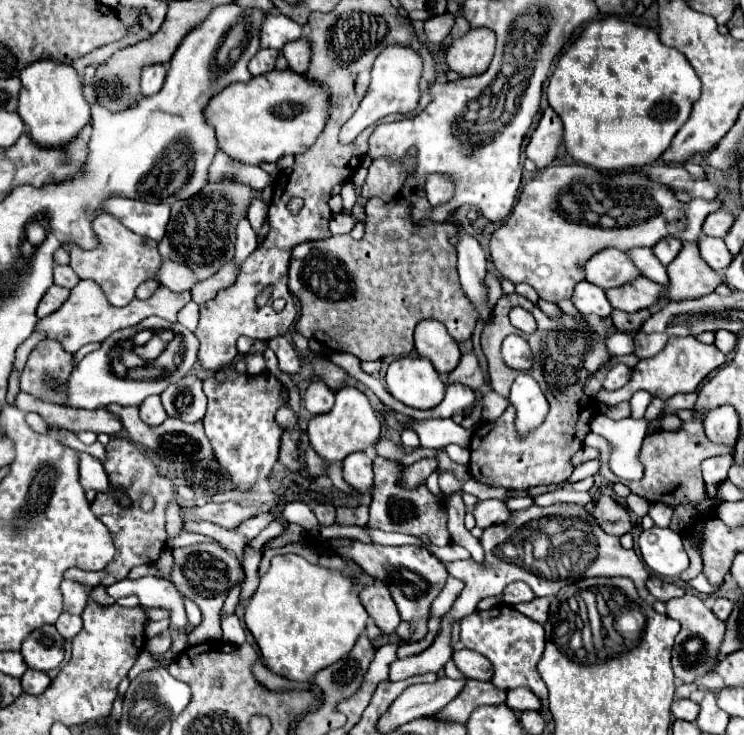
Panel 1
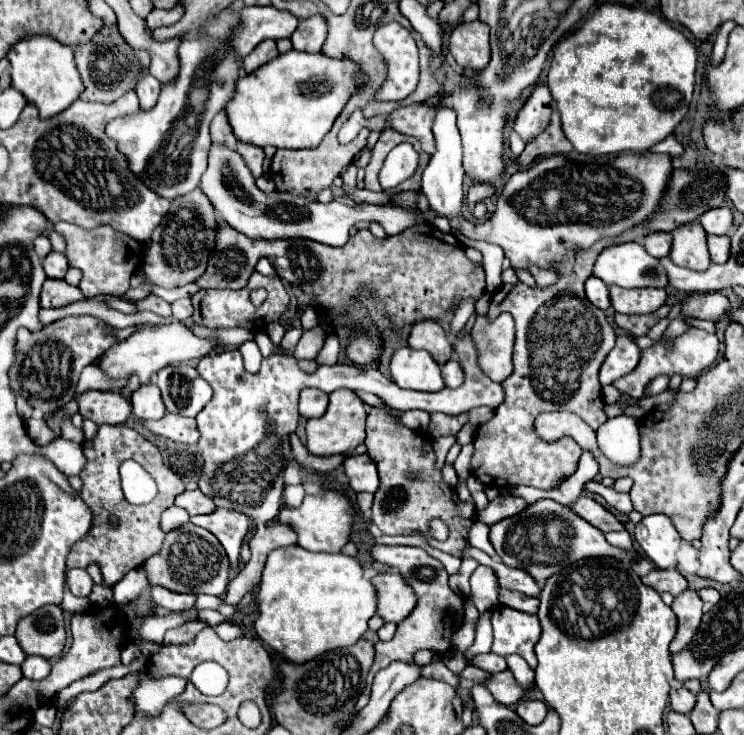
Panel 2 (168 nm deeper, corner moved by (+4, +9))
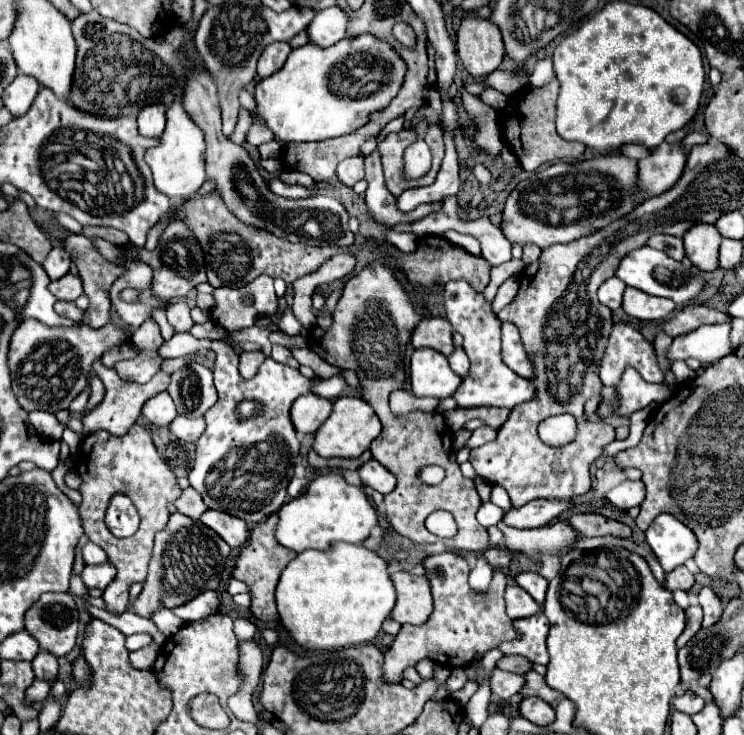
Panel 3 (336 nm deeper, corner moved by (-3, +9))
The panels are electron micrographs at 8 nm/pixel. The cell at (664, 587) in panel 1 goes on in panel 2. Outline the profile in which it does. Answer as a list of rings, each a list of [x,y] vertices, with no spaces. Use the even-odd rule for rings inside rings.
[[[652,569],[648,575],[642,577],[642,581],[656,589],[658,593],[662,591],[668,591],[670,595],[680,595],[682,591],[686,591],[688,587],[688,581],[676,571],[676,569]]]

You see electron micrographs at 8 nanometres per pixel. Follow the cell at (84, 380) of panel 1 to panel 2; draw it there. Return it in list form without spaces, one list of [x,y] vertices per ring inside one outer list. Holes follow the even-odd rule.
[[[144,323],[130,337],[120,339],[110,349],[106,349],[98,357],[96,365],[112,381],[130,379],[134,375],[134,377],[140,379],[140,385],[148,385],[148,383],[152,383],[154,375],[160,369],[164,369],[168,365],[174,365],[174,363],[184,363],[184,361],[190,361],[190,359],[202,359],[212,349],[214,349],[212,341],[196,337],[182,323],[168,323],[168,325],[150,325],[150,323]]]

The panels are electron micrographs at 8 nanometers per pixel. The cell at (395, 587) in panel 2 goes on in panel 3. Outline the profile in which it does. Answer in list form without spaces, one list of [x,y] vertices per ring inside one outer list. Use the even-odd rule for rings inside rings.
[[[399,571],[391,575],[397,589],[397,605],[391,611],[391,617],[397,623],[421,625],[433,613],[433,597],[431,587],[425,577],[411,575],[407,571]]]

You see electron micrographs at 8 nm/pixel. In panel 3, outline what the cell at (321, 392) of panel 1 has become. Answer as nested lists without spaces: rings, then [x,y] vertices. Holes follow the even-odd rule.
[[[307,393],[295,399],[295,403],[291,405],[291,413],[289,413],[295,431],[299,435],[315,433],[325,423],[325,419],[331,415],[331,407],[333,403],[329,399],[317,397],[313,393]]]

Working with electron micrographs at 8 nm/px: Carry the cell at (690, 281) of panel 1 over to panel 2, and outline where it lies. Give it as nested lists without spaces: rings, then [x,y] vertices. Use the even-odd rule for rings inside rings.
[[[700,223],[680,225],[672,231],[674,243],[670,251],[670,259],[676,261],[678,267],[686,267],[692,271],[706,271],[710,267],[710,253],[706,247],[706,231]]]

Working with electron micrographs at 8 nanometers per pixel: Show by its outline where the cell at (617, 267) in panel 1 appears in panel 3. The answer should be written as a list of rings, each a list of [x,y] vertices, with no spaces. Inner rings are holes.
[[[641,247],[639,251],[631,251],[631,255],[627,255],[619,269],[617,269],[617,277],[629,285],[629,287],[635,287],[647,295],[655,295],[655,297],[665,297],[665,299],[671,299],[675,301],[679,307],[685,307],[691,299],[695,299],[701,289],[705,287],[705,281],[699,273],[691,271],[691,269],[685,269],[681,261],[675,261],[671,259],[667,253],[663,251],[657,251],[657,249],[651,249],[651,247]]]

